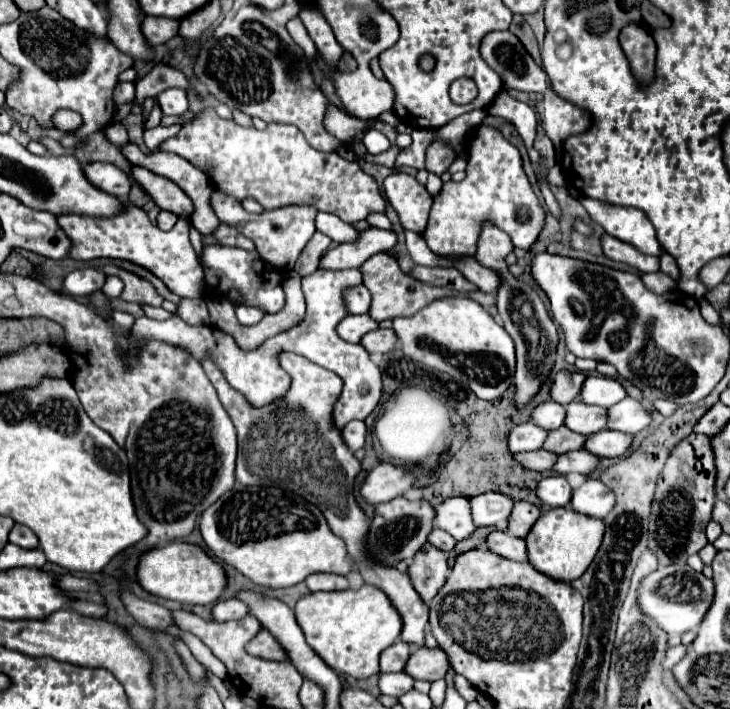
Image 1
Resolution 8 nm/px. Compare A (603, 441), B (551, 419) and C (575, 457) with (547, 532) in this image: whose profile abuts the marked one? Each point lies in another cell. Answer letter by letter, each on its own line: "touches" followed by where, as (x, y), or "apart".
A: apart
B: apart
C: apart

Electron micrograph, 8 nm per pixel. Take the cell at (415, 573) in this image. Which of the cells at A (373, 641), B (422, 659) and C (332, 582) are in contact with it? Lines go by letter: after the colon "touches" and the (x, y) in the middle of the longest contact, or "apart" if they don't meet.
A: apart
B: apart
C: apart

